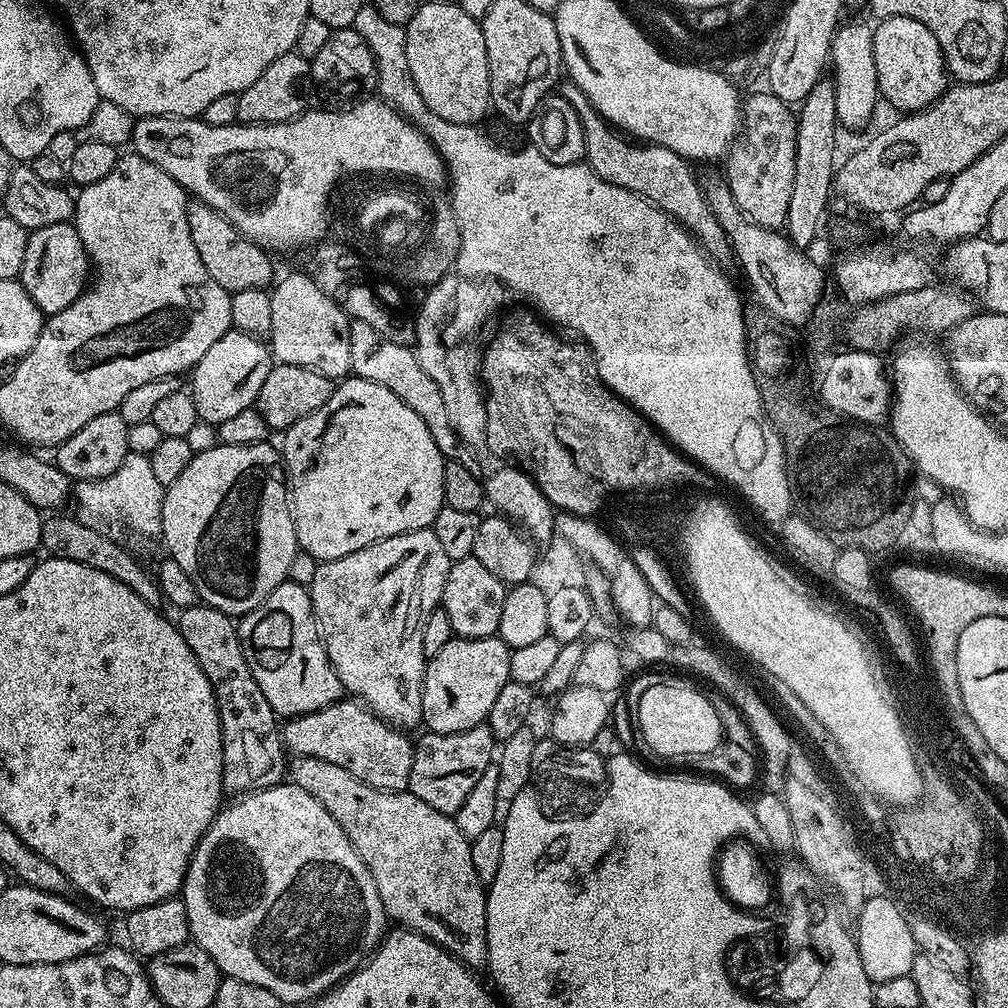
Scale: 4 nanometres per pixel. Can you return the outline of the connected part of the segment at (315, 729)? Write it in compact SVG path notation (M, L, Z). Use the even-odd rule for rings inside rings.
M341 698L305 716L293 716L282 728L282 739L289 753L322 758L322 762L342 766L354 778L384 792L408 791L414 744L404 736L407 735L401 729L392 727L371 708L352 698Z

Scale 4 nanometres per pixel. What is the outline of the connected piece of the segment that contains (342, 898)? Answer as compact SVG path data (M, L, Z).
M281 782L272 788L249 791L233 800L236 800L233 804L225 803L216 813L214 822L198 842L192 855L192 861L188 863L182 889L188 935L191 943L206 950L206 954L210 954L210 958L214 958L218 970L225 977L233 976L242 982L262 986L266 990L270 990L270 994L283 1000L285 1005L307 1005L308 1001L315 1000L317 996L322 996L340 985L351 972L356 971L361 964L367 961L380 945L380 941L384 939L386 913L382 906L382 898L378 894L378 886L374 886L374 878L370 874L370 870L362 862L362 858L350 842L350 838L346 838L342 826L338 826L338 822L334 822L334 818L330 818L330 814L326 814L326 806L322 806L322 802L318 802L318 798L306 794L306 790L302 790L296 784Z

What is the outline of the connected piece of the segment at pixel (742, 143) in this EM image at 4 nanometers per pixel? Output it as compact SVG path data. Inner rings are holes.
M761 90L742 104L742 127L728 149L726 183L734 202L748 219L763 228L780 230L788 223L790 194L794 190L797 113L783 100Z

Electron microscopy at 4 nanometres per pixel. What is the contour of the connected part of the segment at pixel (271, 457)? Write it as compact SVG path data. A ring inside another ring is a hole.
M217 443L216 448L208 448L205 452L197 451L193 455L192 461L178 474L178 478L173 484L167 485L164 493L164 505L162 506L162 541L168 547L167 555L186 574L190 574L190 582L198 590L201 601L209 604L211 608L222 610L226 615L233 618L245 616L250 610L254 610L259 604L270 595L280 584L288 580L290 562L294 562L294 554L298 551L296 543L296 527L292 521L292 505L290 503L290 488L286 483L286 469L282 463L282 456L279 451L271 448L271 443L251 444L250 446L230 446L229 444Z

